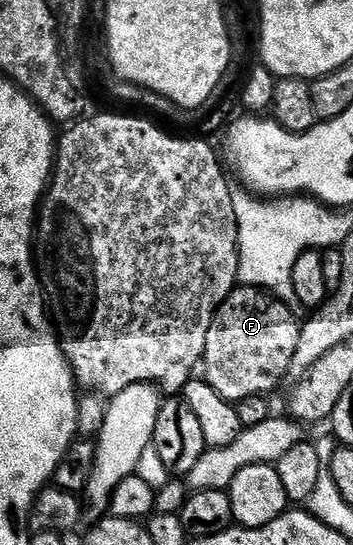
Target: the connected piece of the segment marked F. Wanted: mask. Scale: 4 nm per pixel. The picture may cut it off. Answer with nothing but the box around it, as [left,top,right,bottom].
[201,287,301,401]

